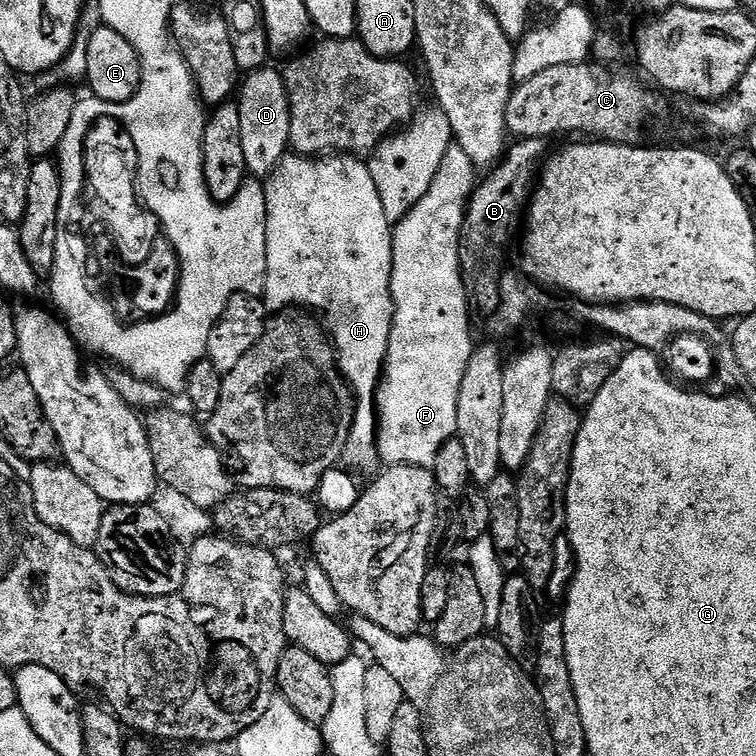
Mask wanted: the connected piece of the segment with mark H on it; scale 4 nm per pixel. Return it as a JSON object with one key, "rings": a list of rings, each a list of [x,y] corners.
{"rings":[[[288,154],[263,185],[266,196],[264,306],[272,314],[296,309],[311,310],[322,317],[323,327],[336,350],[340,374],[347,380],[356,402],[343,463],[352,470],[361,468],[375,473],[382,464],[380,451],[376,449],[376,388],[384,370],[394,318],[393,225],[386,218],[368,164],[352,154],[317,157]]]}

